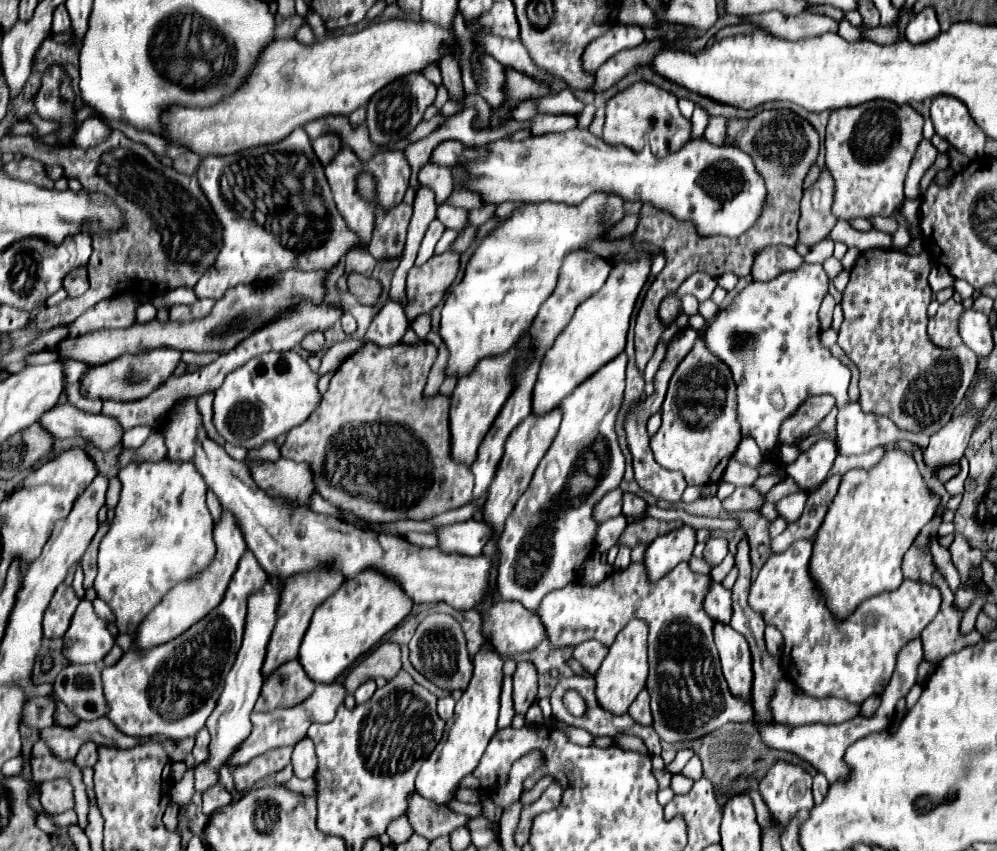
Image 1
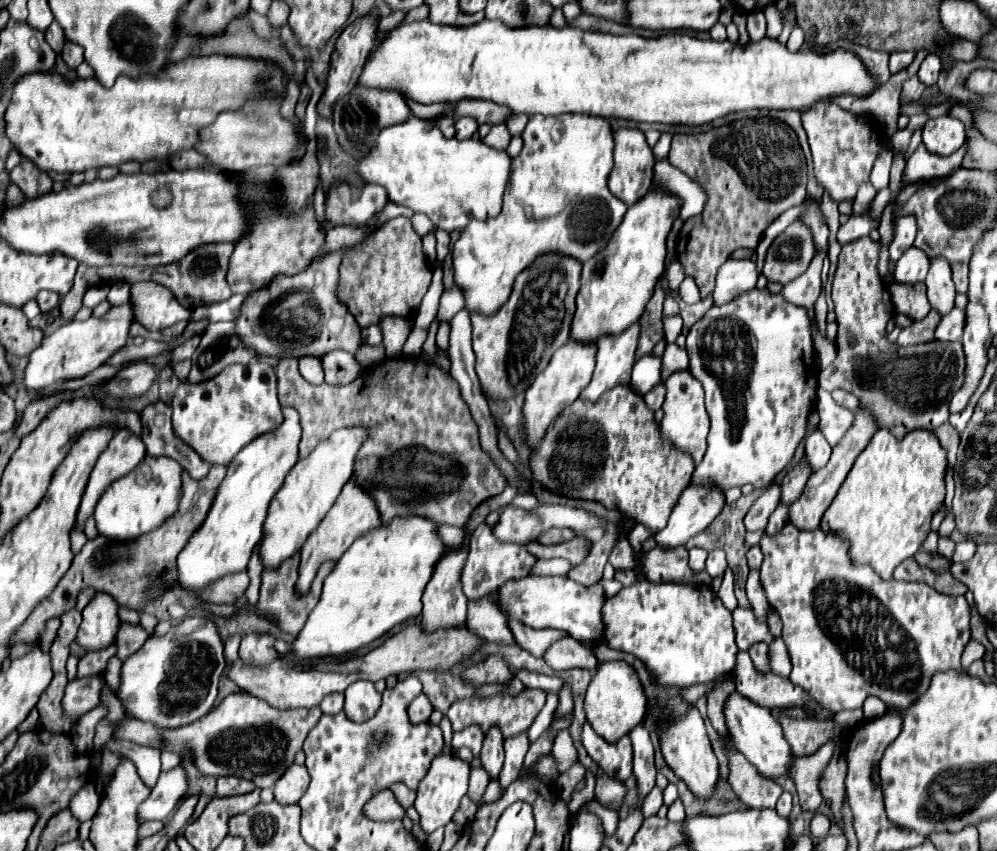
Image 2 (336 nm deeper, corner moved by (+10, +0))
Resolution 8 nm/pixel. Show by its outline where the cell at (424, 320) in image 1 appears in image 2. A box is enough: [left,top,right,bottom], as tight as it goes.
[438,286,464,322]

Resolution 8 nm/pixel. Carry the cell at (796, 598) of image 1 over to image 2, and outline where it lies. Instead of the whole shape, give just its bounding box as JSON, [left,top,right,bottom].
[760,524,970,712]

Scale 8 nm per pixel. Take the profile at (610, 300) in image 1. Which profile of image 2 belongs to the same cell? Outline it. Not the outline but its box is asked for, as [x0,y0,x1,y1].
[570,188,682,342]

